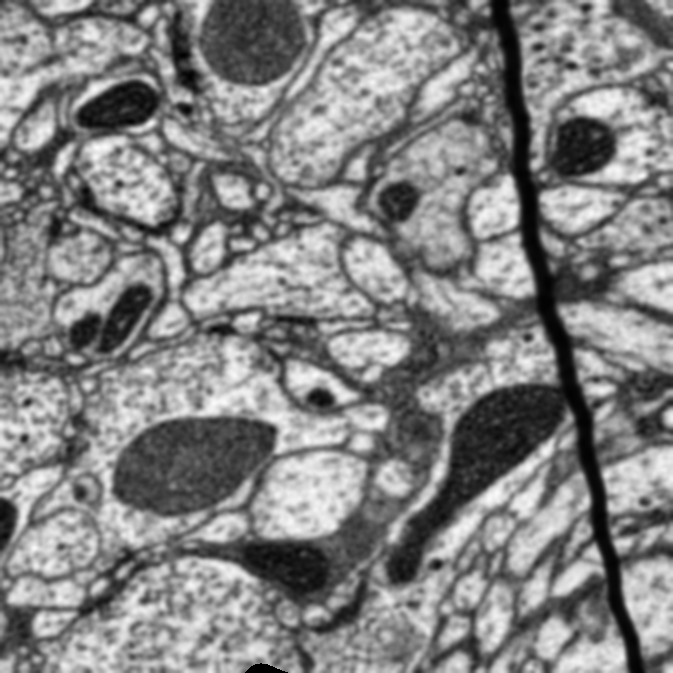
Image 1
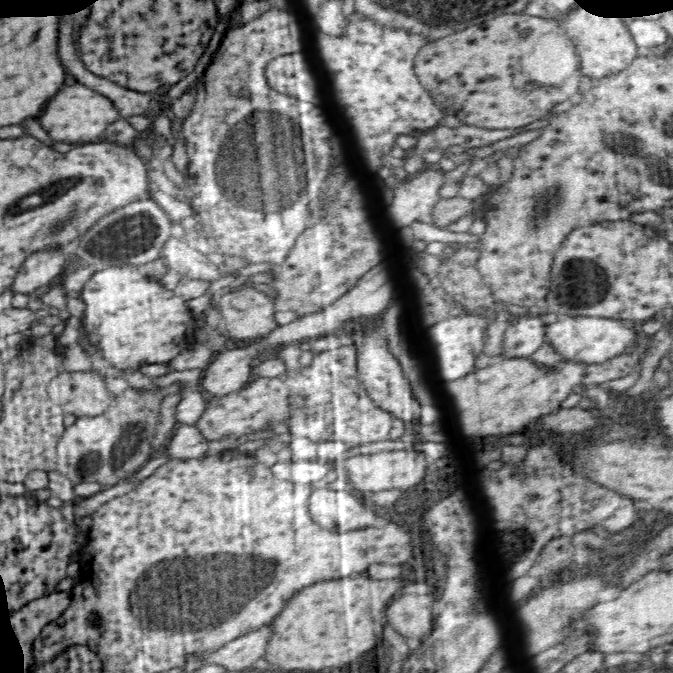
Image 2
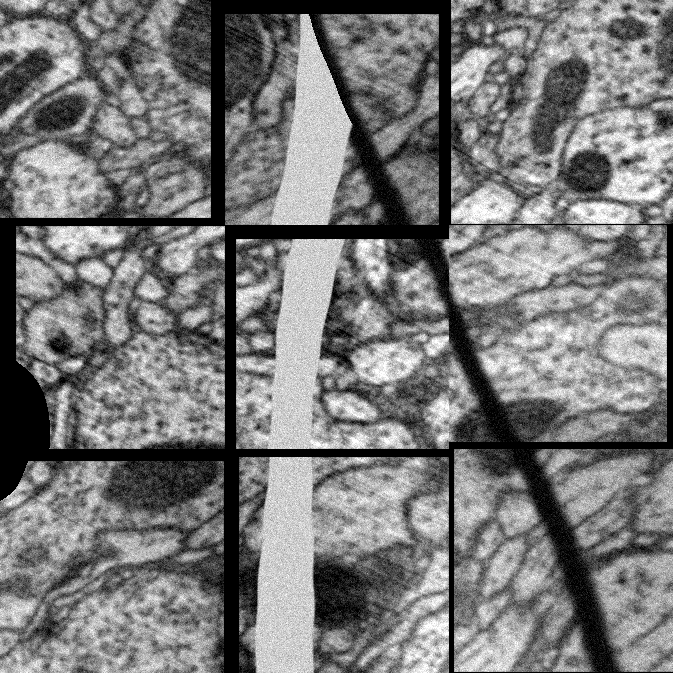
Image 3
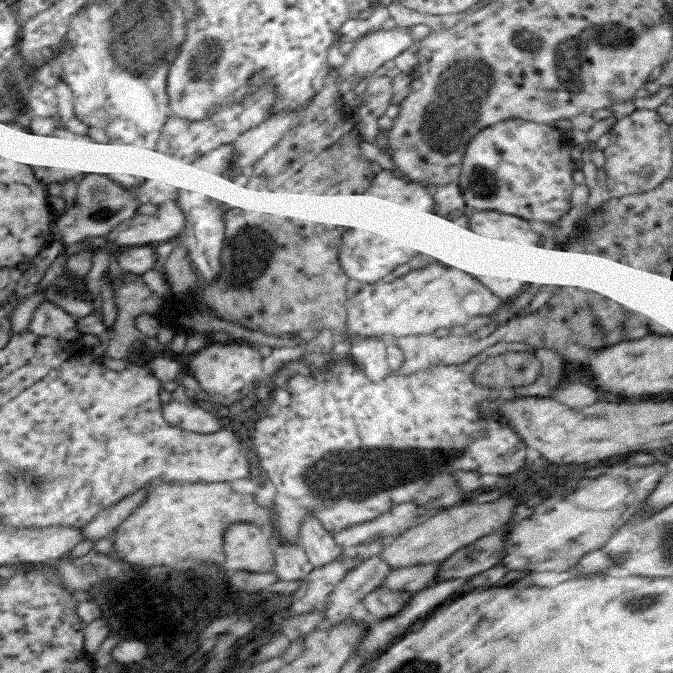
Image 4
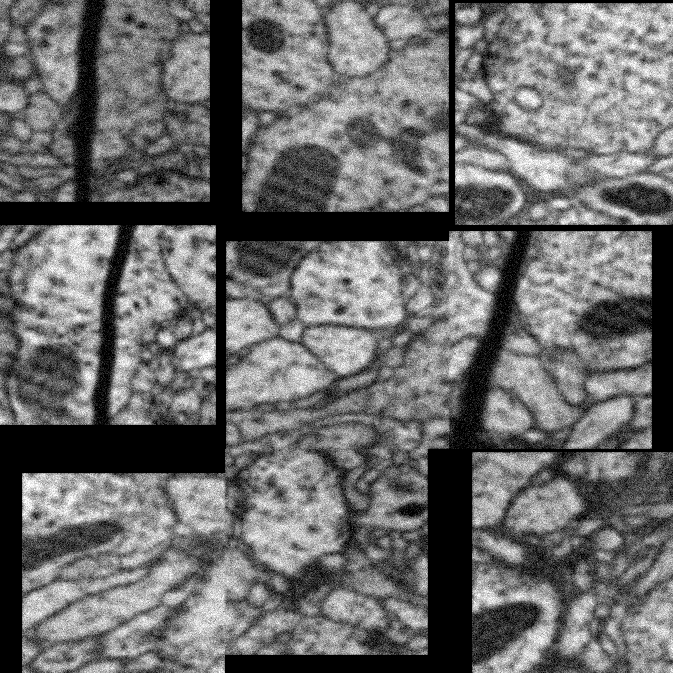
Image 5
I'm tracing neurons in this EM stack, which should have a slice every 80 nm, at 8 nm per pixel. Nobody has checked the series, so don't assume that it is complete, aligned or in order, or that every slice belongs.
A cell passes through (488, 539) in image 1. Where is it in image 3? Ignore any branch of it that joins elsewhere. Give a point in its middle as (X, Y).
(519, 516)

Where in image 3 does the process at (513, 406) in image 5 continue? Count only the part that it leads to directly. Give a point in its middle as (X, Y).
(431, 515)

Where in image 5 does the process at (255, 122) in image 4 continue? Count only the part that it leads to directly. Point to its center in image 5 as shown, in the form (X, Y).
(29, 5)

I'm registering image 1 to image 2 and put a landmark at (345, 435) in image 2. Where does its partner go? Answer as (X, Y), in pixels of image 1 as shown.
(325, 308)

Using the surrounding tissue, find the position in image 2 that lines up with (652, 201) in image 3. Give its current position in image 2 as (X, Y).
(647, 315)

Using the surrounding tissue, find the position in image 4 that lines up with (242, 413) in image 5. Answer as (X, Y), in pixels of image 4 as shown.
(407, 332)

